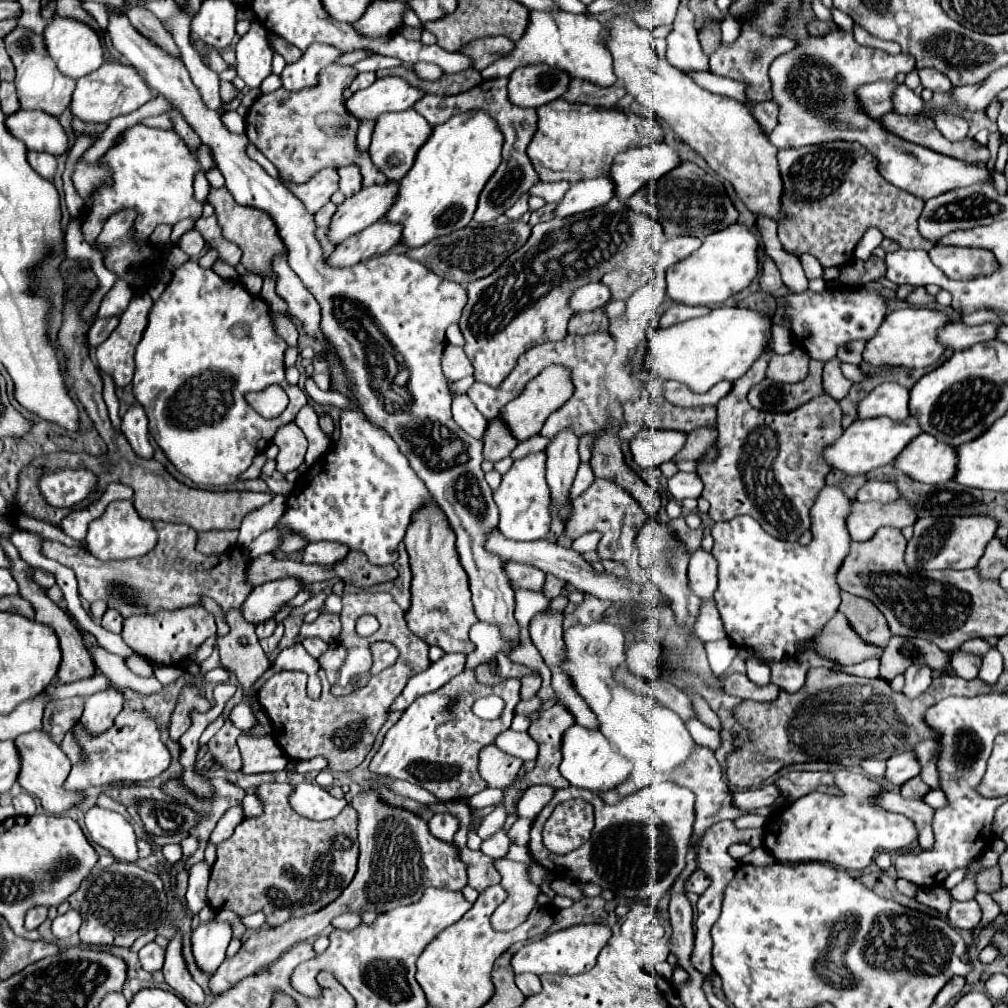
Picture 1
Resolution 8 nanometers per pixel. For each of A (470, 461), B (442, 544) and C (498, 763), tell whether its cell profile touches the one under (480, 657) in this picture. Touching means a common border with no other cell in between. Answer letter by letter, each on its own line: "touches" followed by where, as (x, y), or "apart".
A: touches (498, 630)
B: touches (471, 640)
C: apart

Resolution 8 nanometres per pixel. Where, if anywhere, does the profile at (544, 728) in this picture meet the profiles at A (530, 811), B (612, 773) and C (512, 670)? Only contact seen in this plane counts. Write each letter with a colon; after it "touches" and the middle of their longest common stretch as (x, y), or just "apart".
A: touches (541, 783)
B: touches (562, 756)
C: apart

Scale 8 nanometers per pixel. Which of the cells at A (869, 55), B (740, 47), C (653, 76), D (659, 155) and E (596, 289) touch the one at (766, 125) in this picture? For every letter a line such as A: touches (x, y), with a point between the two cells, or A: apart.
A: touches (778, 115)
B: touches (761, 100)
C: touches (756, 123)
D: apart
E: apart

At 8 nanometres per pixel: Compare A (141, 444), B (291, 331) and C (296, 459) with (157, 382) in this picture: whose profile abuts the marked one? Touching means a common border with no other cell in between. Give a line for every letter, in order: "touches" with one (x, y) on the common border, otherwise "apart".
A: touches (146, 415)
B: touches (275, 330)
C: touches (279, 426)

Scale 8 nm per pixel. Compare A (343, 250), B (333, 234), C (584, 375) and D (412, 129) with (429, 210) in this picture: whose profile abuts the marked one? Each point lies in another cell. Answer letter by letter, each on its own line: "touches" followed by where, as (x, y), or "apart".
A: touches (396, 223)
B: touches (392, 201)
C: apart
D: touches (416, 155)

